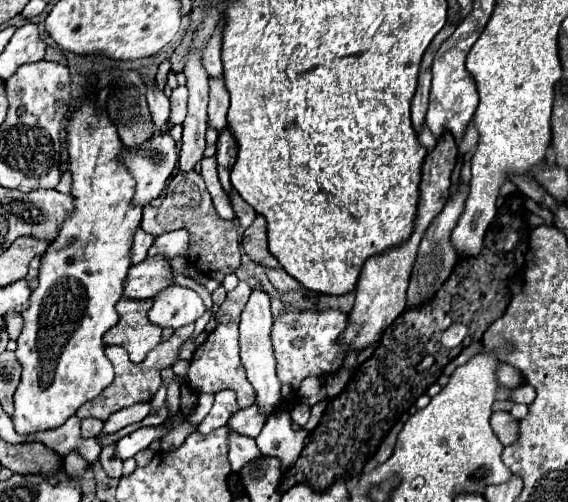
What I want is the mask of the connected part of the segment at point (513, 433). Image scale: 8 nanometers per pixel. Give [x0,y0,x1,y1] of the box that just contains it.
[491,412,519,446]

